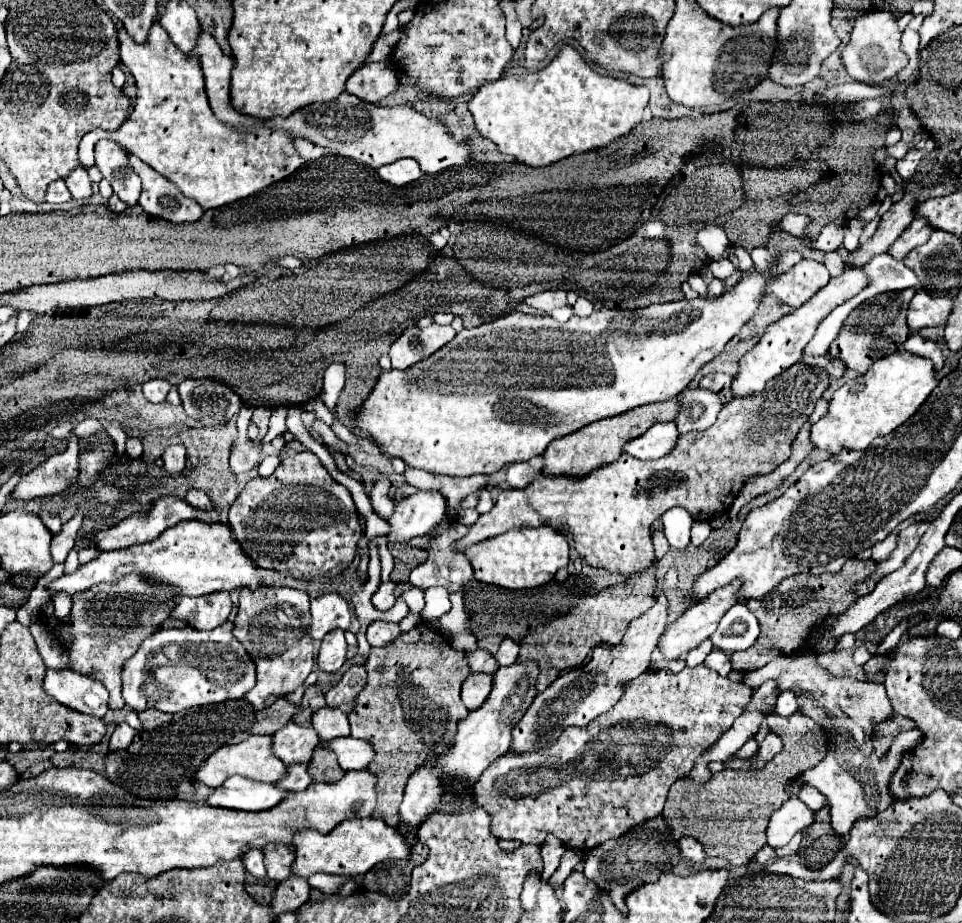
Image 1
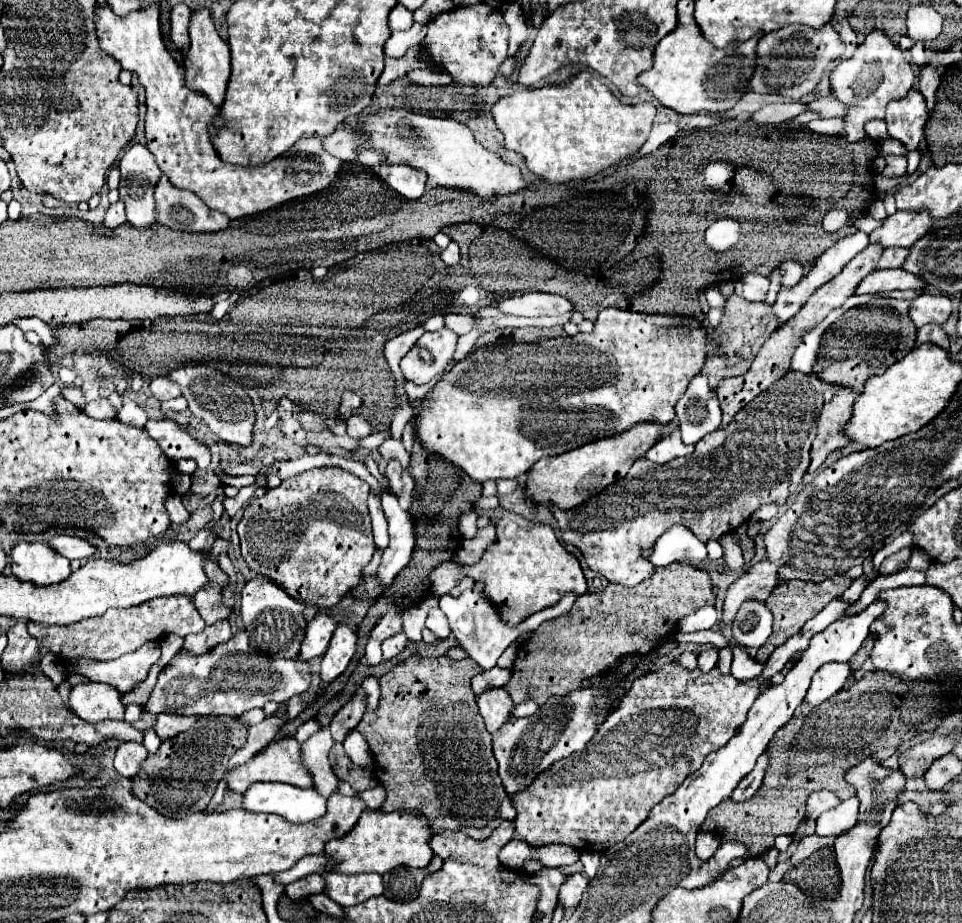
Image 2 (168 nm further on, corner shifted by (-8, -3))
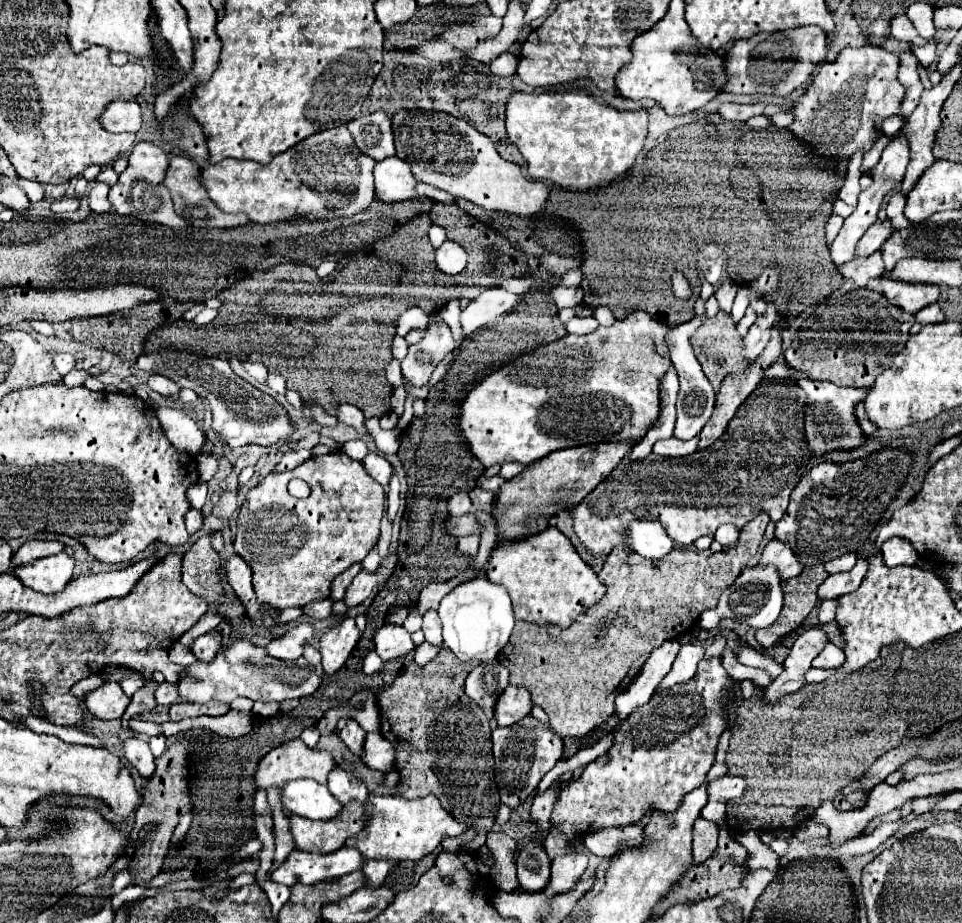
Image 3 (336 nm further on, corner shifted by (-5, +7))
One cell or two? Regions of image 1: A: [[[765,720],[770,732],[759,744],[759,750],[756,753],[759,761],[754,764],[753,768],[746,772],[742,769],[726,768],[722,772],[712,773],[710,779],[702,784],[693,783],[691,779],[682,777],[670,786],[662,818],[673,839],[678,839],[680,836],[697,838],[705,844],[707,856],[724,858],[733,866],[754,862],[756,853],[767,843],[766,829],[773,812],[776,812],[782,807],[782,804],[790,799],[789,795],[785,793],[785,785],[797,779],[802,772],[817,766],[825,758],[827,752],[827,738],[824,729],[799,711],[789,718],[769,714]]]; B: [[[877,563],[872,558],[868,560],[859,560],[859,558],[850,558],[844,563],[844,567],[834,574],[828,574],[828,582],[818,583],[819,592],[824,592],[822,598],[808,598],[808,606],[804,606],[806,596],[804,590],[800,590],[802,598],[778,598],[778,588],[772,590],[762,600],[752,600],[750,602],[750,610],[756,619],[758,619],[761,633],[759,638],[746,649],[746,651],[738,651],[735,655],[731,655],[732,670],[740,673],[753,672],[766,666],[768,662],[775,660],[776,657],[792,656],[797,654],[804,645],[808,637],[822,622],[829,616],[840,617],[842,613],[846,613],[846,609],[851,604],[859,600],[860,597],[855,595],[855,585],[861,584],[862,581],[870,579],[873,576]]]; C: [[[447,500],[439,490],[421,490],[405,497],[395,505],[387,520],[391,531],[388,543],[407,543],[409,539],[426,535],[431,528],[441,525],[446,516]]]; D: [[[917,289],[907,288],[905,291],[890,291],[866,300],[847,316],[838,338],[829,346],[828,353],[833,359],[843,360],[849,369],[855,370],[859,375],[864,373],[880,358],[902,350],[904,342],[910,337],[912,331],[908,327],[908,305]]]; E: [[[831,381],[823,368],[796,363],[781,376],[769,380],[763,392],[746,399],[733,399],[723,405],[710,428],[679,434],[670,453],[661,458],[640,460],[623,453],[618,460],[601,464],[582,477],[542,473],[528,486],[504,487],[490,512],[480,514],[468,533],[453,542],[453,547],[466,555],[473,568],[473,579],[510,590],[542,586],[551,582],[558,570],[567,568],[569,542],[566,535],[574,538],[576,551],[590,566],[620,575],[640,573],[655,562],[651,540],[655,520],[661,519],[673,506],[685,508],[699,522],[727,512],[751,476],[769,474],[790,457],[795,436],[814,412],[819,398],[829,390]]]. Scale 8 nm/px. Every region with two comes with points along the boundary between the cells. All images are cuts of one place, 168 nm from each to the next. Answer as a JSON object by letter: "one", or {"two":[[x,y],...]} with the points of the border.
{"A":{"two":[[770,731],[773,731],[779,737],[782,742],[782,748],[760,768],[753,767]]},"B":"one","C":"one","D":"one","E":{"two":[[565,535],[556,527],[545,524],[513,527],[472,543],[464,552]]}}

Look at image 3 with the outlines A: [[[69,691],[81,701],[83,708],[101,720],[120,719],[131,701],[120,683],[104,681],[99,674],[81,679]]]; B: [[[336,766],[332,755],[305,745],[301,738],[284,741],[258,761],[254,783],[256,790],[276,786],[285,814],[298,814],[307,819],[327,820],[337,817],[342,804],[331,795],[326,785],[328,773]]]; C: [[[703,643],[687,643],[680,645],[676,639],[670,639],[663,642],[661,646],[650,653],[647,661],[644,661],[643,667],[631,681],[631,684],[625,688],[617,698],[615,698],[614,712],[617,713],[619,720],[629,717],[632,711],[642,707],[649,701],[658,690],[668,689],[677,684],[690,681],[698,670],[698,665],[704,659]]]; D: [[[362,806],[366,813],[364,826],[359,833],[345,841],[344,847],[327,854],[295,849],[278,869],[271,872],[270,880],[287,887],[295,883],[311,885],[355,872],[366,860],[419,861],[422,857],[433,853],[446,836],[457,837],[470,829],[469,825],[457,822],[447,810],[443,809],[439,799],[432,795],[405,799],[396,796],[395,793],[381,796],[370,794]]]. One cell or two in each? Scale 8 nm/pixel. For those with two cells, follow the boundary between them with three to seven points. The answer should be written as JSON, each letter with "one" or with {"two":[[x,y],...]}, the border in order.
{"A":{"two":[[105,682],[93,688],[82,701]]},"B":{"two":[[325,784],[303,777],[287,780],[278,789]]},"C":{"two":[[682,646],[678,650],[669,670],[658,683],[657,690]]},"D":{"two":[[344,846],[354,847],[366,859]]}}

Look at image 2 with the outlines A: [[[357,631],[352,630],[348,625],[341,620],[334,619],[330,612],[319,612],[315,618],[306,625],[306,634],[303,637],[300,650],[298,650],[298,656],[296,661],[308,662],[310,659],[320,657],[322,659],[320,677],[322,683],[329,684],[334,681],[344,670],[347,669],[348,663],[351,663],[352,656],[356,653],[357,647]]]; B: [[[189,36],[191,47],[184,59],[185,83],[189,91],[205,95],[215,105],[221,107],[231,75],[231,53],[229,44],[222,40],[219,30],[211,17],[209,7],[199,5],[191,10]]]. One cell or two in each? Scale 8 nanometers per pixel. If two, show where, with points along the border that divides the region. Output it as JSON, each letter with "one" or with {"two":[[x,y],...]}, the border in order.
{"A":{"two":[[339,621],[331,635],[327,649],[321,656]]},"B":"one"}

